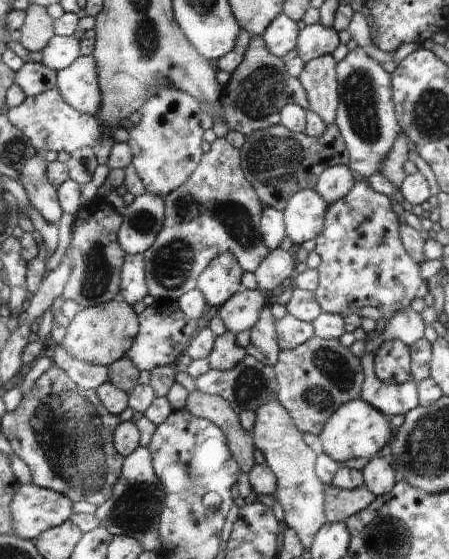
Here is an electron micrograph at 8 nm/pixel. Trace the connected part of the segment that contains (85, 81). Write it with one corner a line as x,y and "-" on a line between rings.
92,55
79,56
68,68
58,72
56,87
66,103
78,112
97,115
101,110
99,73

